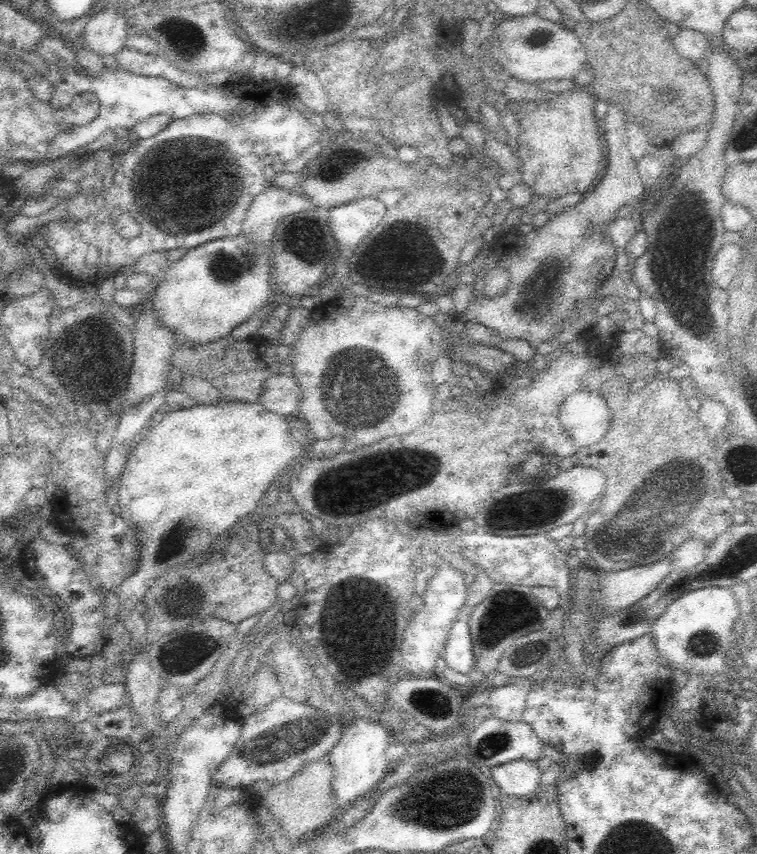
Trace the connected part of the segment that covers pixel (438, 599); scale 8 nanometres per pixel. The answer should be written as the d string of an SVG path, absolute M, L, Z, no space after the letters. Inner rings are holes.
M446 564L444 570L438 570L438 574L430 578L428 588L422 596L423 605L419 609L412 610L416 612L416 616L405 626L401 646L401 670L406 675L416 677L434 673L436 661L444 656L448 632L458 619L458 612L466 600L464 576L456 568Z

